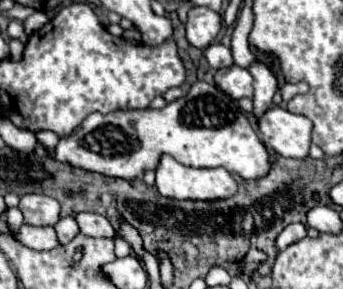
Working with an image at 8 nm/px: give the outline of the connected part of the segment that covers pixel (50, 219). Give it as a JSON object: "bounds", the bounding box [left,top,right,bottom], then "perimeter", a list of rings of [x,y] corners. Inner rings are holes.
{"bounds":[19,194,61,226],"perimeter":[[[41,194],[23,196],[19,202],[19,208],[25,216],[25,224],[31,224],[31,226],[55,226],[61,210],[57,200]]]}

